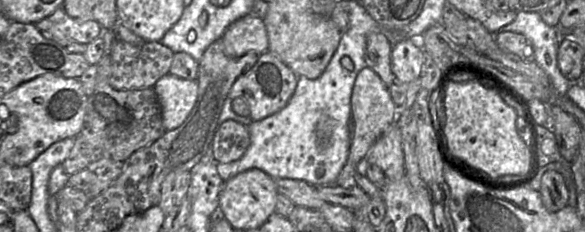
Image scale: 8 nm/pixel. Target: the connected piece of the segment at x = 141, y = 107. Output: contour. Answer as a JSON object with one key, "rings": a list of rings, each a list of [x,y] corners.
{"rings":[[[103,54],[97,66],[97,79],[93,93],[87,97],[87,110],[79,133],[85,143],[85,156],[90,167],[100,161],[124,162],[139,149],[151,145],[166,131],[162,124],[162,112],[153,89],[116,90],[109,83],[111,56]]]}

